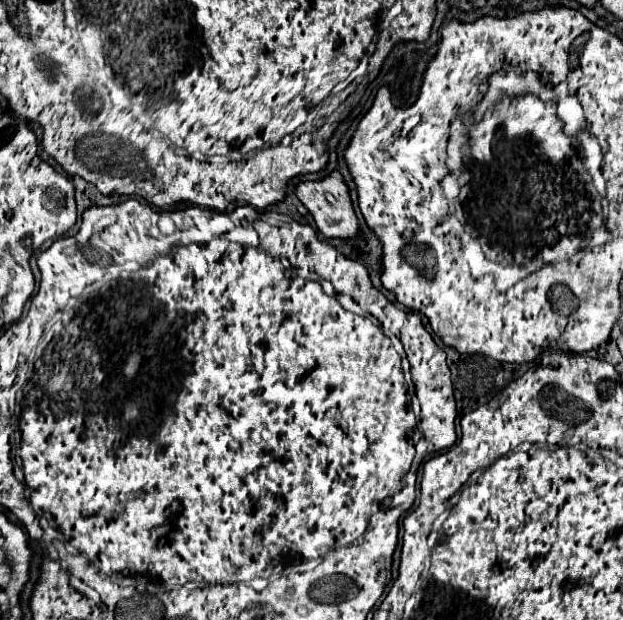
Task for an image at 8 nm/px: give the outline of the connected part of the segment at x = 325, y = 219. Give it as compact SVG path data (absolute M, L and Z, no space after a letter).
M339 171L331 173L329 177L325 177L323 181L307 181L307 183L299 183L297 185L297 197L301 199L301 203L309 209L309 213L313 215L317 229L333 239L355 239L361 235L361 227L359 227L359 219L355 215L351 197L349 197L349 187L343 179L343 175Z

